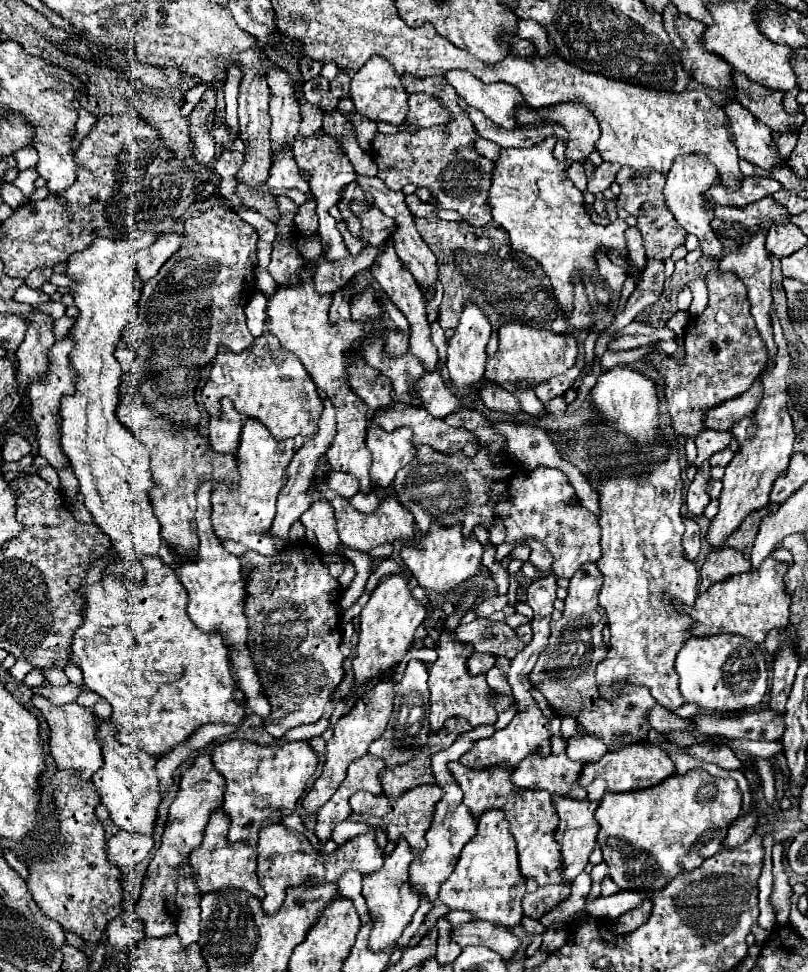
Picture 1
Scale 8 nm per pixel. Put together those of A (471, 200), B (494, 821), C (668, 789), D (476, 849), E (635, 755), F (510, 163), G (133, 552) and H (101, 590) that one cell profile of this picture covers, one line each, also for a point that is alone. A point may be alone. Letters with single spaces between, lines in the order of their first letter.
A
B D
C
E
F
G
H

